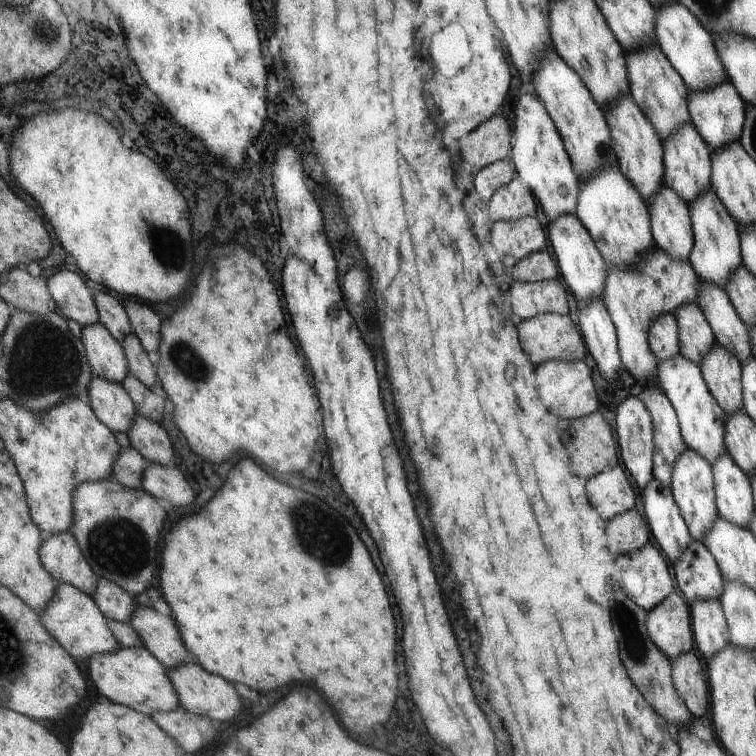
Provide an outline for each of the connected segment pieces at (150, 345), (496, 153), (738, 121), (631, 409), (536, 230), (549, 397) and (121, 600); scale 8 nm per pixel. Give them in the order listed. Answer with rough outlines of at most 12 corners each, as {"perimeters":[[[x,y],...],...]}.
{"perimeters":[[[140,300],[126,310],[146,352],[159,350],[161,320]],[[495,114],[460,142],[472,174],[506,159],[510,124]],[[730,80],[689,91],[712,150],[740,141],[747,104]],[[638,397],[616,416],[622,464],[644,490],[653,480],[653,417]],[[536,216],[496,221],[490,238],[508,268],[542,250]],[[584,360],[538,366],[542,402],[560,418],[598,411]],[[105,578],[92,597],[108,620],[129,622],[139,607]]]}

